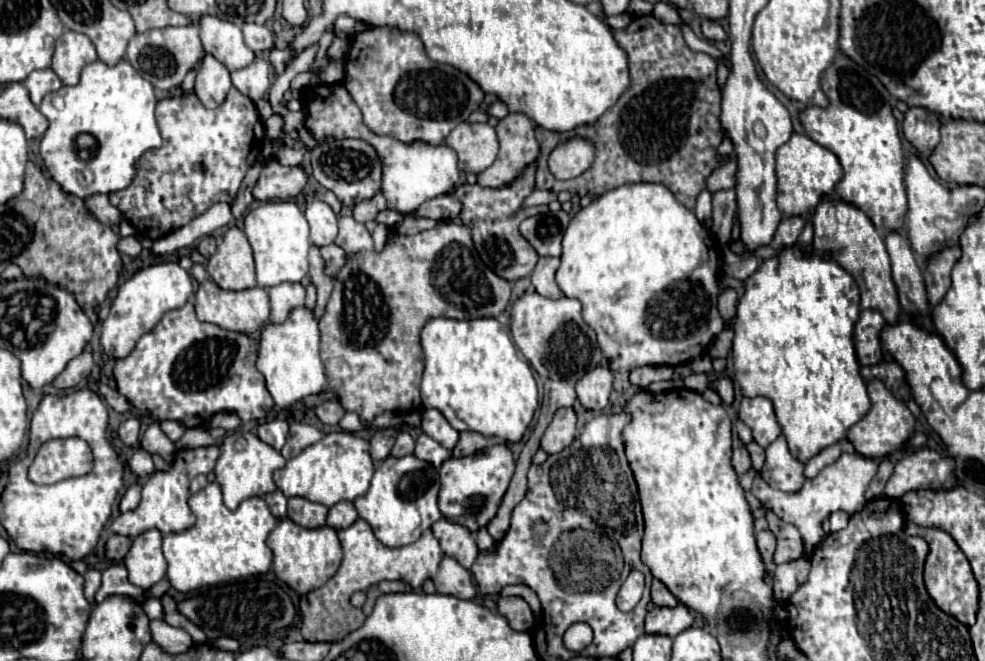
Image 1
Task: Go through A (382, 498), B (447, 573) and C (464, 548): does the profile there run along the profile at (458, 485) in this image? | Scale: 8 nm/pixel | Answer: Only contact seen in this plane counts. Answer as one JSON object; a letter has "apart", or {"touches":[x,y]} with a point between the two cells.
{"A":{"touches":[438,494]},"B":"apart","C":{"touches":[459,525]}}

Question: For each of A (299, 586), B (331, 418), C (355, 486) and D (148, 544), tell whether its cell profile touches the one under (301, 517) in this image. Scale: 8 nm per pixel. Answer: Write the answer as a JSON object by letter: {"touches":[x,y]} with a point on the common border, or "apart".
{"A":{"touches":[301,525]},"B":"apart","C":{"touches":[310,500]},"D":"apart"}

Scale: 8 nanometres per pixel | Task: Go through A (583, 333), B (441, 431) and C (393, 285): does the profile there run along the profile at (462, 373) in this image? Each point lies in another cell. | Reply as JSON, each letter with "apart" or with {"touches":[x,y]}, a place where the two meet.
{"A":{"touches":[520,353]},"B":{"touches":[443,417]},"C":{"touches":[422,347]}}

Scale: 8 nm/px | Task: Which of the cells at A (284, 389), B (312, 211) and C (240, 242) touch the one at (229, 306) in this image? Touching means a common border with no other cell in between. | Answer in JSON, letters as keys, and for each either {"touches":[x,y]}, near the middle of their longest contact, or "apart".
{"A":{"touches":[262,328]},"B":"apart","C":{"touches":[228,289]}}

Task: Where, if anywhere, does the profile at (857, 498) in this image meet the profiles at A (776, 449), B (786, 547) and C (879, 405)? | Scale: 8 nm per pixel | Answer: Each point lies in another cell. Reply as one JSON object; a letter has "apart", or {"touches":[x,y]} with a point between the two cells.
{"A":{"touches":[780,489]},"B":{"touches":[793,525]},"C":{"touches":[866,457]}}

